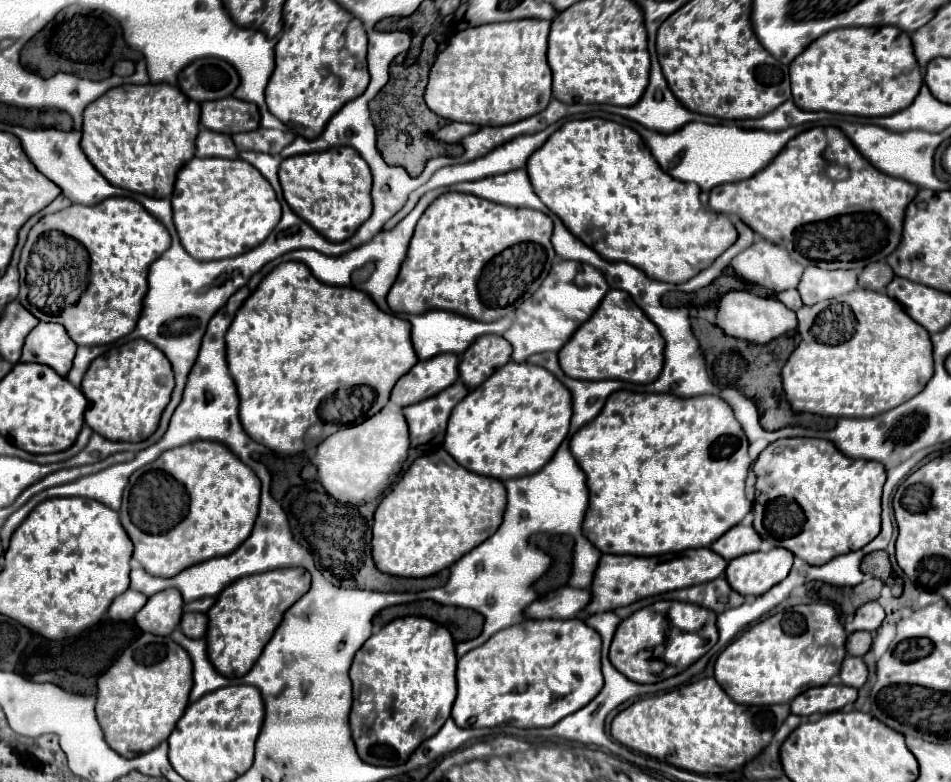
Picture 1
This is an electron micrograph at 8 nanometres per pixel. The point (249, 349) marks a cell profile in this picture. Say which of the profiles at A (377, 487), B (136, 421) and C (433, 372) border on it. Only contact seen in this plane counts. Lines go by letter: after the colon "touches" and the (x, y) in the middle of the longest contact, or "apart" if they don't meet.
A: touches (353, 425)
B: apart
C: touches (397, 381)

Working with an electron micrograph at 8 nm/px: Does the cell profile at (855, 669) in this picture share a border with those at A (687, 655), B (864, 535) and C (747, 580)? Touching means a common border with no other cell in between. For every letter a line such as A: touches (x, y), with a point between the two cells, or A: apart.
A: apart
B: apart
C: apart

